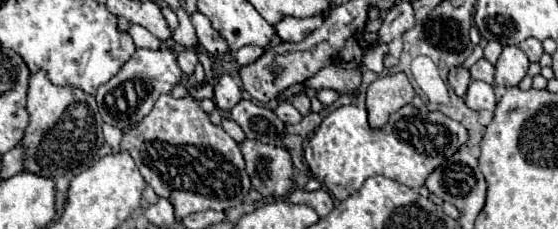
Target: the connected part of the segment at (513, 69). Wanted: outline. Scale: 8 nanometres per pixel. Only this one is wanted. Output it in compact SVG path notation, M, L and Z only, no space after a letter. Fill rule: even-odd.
M505 47L495 65L495 83L501 87L515 87L529 69L529 59L519 47Z

